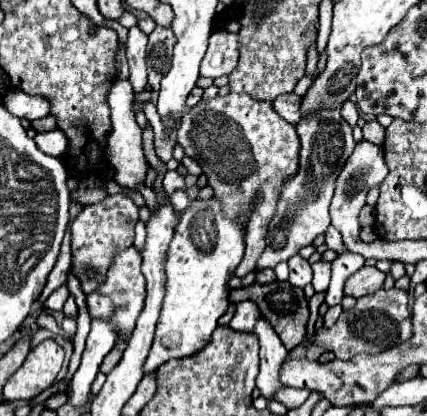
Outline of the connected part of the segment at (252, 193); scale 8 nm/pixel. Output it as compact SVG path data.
M228 93L224 97L200 99L198 105L186 109L176 141L202 167L208 185L214 189L214 199L222 205L224 217L238 219L246 215L246 253L236 269L236 277L252 273L264 253L268 223L276 213L282 187L298 173L300 139L296 127L284 121L270 101L254 101L248 93Z

